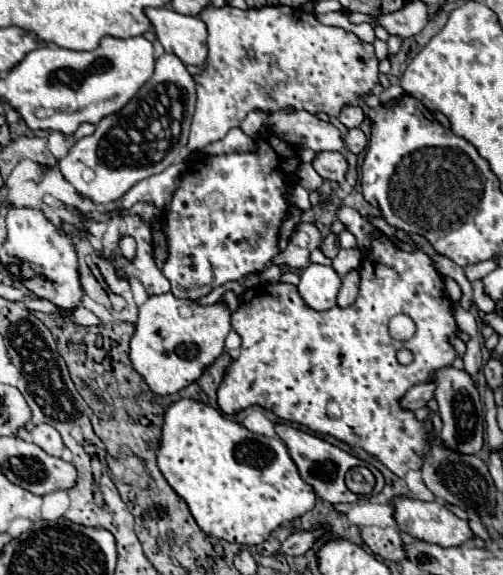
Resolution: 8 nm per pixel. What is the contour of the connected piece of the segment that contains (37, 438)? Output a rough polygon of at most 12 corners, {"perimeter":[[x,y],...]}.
{"perimeter":[[34,425],[32,441],[48,455],[64,449],[60,433],[52,425]]}

